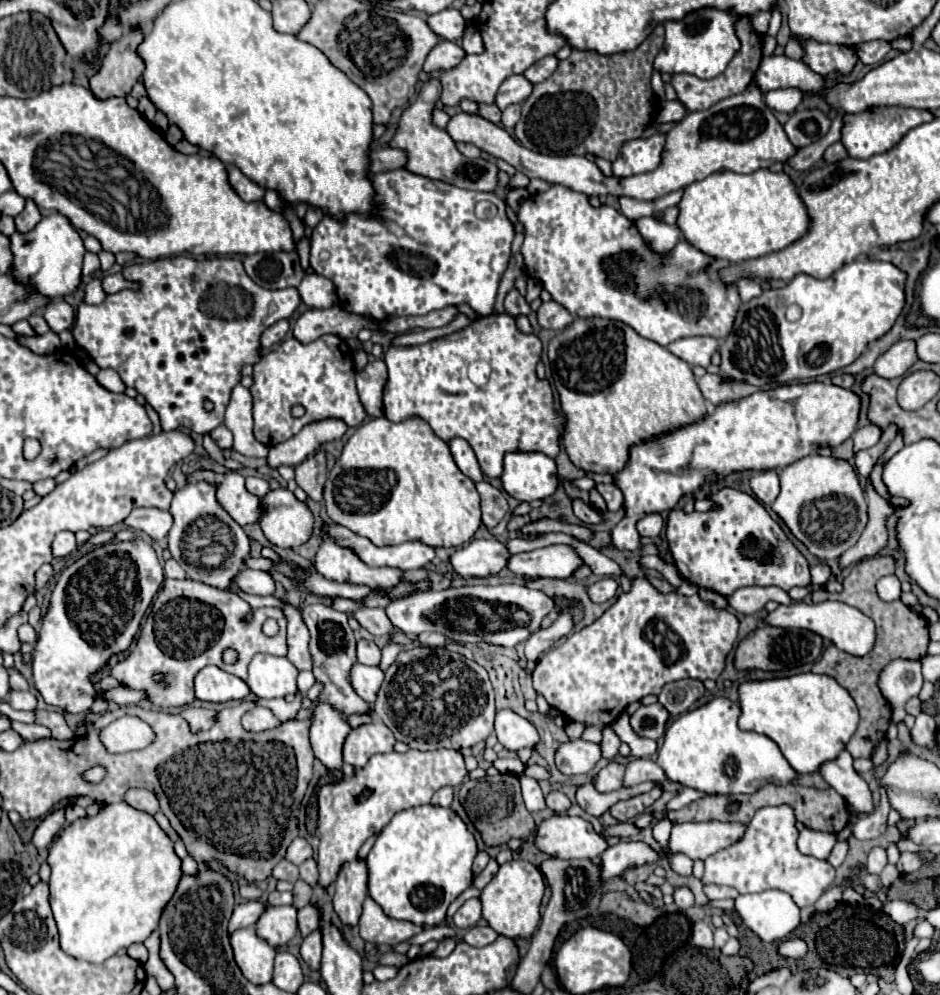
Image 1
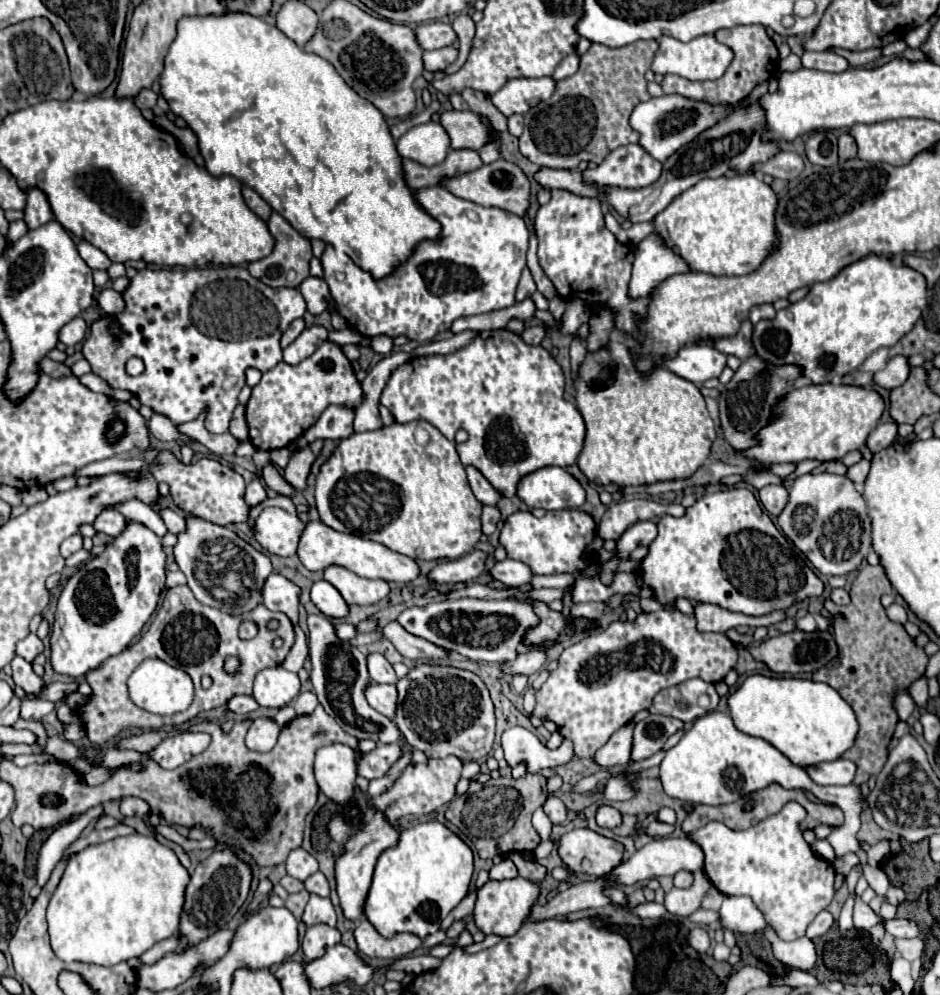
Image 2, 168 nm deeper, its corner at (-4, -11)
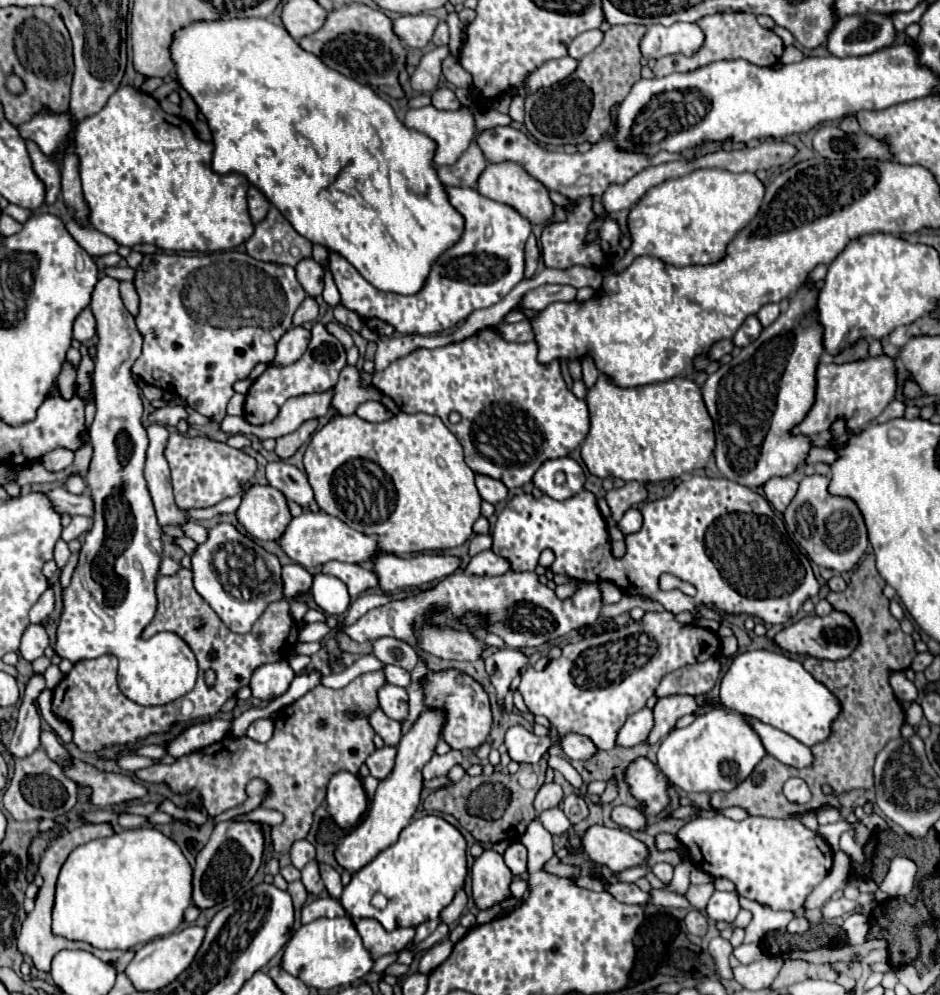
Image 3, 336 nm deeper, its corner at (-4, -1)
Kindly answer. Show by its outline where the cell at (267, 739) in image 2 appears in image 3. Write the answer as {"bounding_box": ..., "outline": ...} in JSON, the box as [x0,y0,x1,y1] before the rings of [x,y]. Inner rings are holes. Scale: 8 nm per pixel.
{"bounding_box":[246,719,274,743],"outline":[[[258,719],[248,727],[246,735],[258,743],[266,743],[266,741],[270,741],[272,733],[274,733],[274,723],[270,719]]]}

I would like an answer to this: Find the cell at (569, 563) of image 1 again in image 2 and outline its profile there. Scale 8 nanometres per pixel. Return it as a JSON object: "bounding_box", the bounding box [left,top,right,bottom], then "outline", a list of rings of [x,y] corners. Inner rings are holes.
{"bounding_box":[490,559,532,587],"outline":[[[504,559],[504,561],[496,563],[490,569],[490,575],[492,575],[492,579],[498,579],[504,585],[510,585],[510,587],[530,583],[530,579],[532,579],[532,573],[530,573],[528,565],[524,565],[520,561],[514,561],[514,559]]]}

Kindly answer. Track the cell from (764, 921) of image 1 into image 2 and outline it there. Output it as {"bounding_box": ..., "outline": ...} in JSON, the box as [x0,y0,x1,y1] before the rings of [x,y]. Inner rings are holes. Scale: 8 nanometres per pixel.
{"bounding_box":[718,897,766,933],"outline":[[[724,897],[718,921],[732,933],[756,933],[766,929],[766,919],[750,897]]]}

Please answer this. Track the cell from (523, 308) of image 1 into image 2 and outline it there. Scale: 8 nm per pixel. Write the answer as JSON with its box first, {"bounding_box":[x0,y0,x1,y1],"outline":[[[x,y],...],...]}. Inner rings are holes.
{"bounding_box":[516,267,536,301],"outline":[[[526,267],[526,269],[522,271],[522,279],[520,279],[520,285],[518,285],[518,291],[516,291],[516,299],[522,301],[522,299],[530,297],[534,291],[536,291],[536,285],[534,285],[534,279],[532,279],[532,275],[530,275],[530,269]]]}

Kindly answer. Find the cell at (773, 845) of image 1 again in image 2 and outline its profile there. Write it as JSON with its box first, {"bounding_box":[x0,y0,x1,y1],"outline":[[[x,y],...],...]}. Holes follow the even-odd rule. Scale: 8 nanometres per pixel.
{"bounding_box":[688,801,836,941],"outline":[[[790,801],[780,813],[746,831],[732,831],[724,823],[714,821],[688,835],[704,851],[704,871],[712,885],[724,895],[750,897],[784,941],[804,937],[810,921],[834,899],[836,869],[830,861],[816,857],[804,841],[798,827],[804,817],[806,809]]]}

